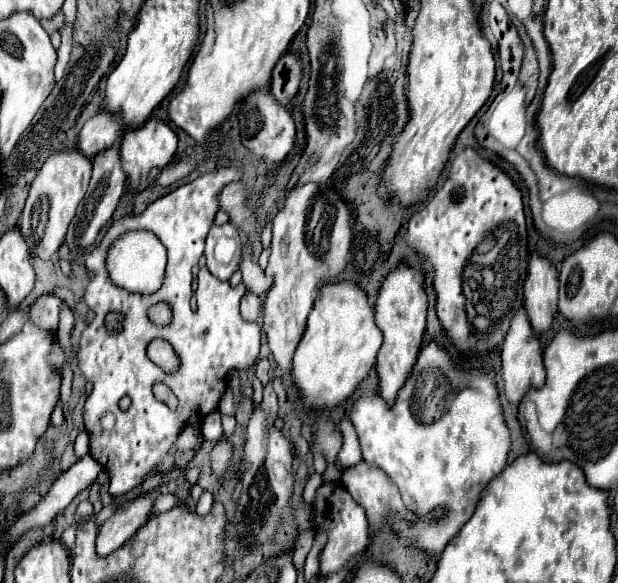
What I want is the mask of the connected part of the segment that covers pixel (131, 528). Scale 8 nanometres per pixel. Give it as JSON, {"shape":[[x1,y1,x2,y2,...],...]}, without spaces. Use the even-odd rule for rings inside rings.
{"shape":[[139,496,127,502,125,508,115,510,113,516,99,526,97,554,107,556,119,546,123,546,139,530,139,526,145,524,147,518,151,518,151,506,153,498]]}

